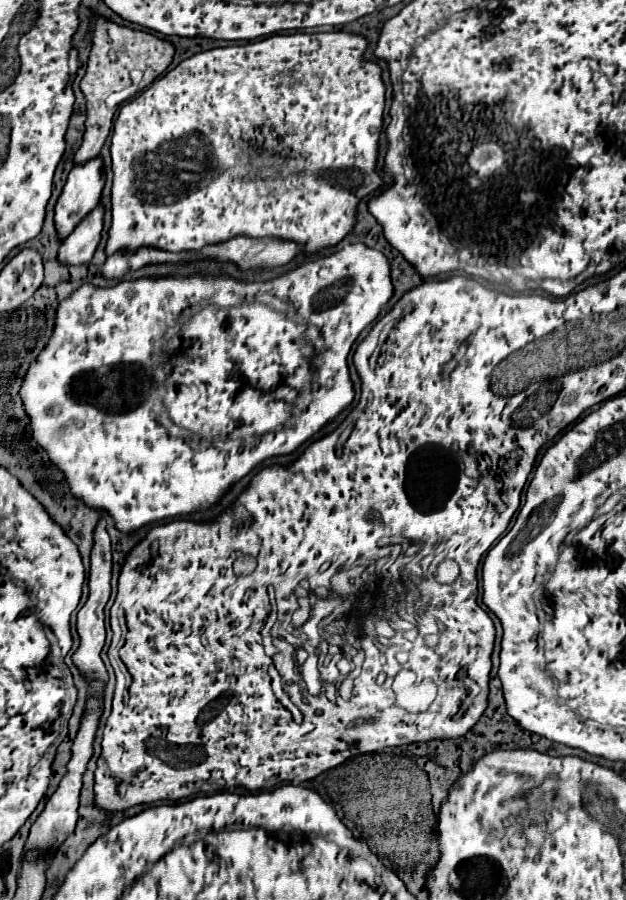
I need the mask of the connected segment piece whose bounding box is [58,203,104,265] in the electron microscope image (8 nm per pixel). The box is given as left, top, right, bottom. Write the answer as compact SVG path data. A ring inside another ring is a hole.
M98 203L96 209L92 209L80 225L64 239L58 257L64 263L80 265L80 263L90 263L98 243L100 243L100 233L104 227L104 205Z

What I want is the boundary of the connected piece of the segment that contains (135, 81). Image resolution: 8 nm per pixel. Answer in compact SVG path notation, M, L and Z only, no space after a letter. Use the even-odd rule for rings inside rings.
M94 15L94 21L96 27L94 27L92 51L90 51L86 75L80 81L80 89L86 97L86 133L80 149L74 155L76 163L96 157L110 135L108 131L112 129L112 119L116 109L106 107L104 103L106 97L114 91L126 88L129 88L129 99L141 93L158 78L158 75L162 75L168 69L176 53L176 47L168 39L160 39L156 35L150 35L148 31L138 31L138 29L118 25L102 15ZM110 53L114 53L116 59L112 59Z

